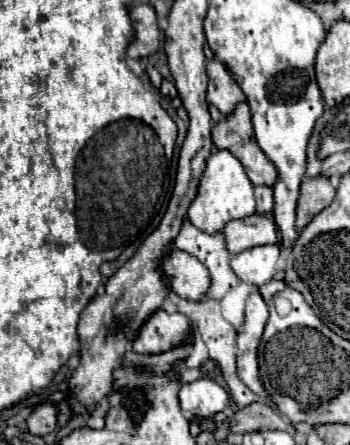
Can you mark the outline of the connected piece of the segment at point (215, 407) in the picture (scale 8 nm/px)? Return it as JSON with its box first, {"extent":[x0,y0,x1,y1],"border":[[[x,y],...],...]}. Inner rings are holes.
{"extent":[179,376,229,418],"border":[[[203,376],[195,382],[181,386],[179,402],[181,402],[183,412],[207,418],[221,412],[227,406],[229,396],[217,382]]]}

